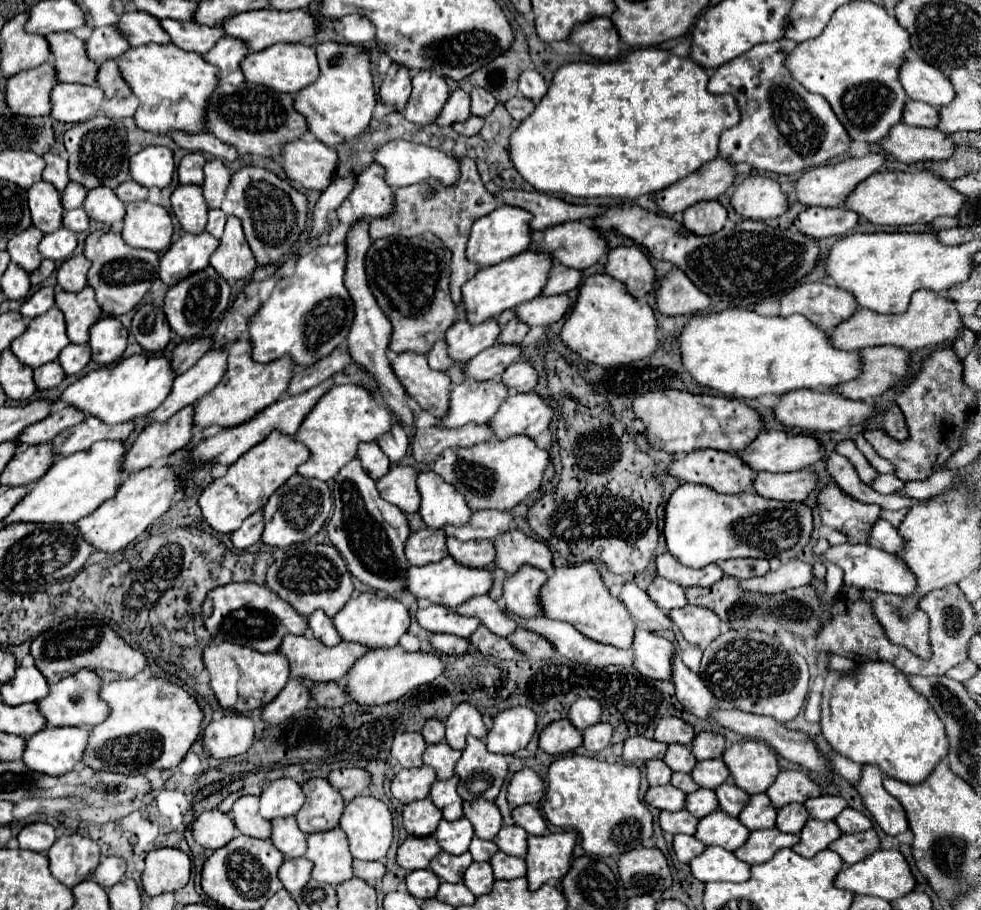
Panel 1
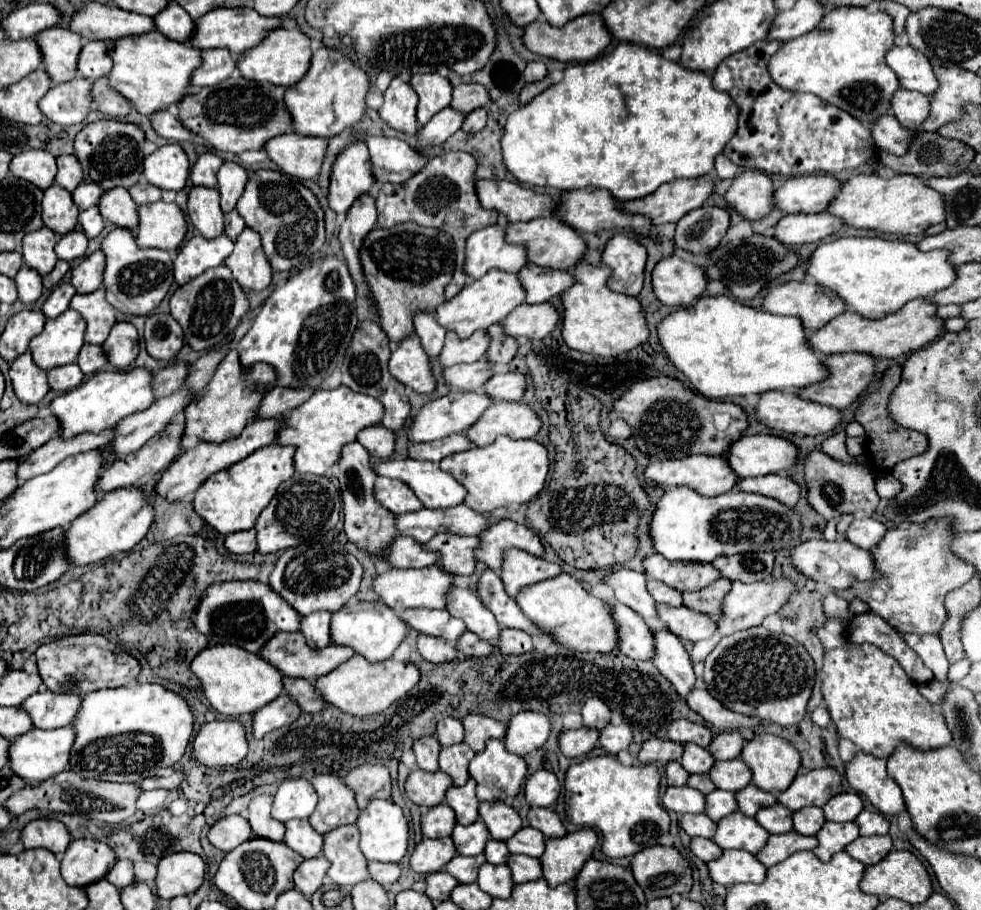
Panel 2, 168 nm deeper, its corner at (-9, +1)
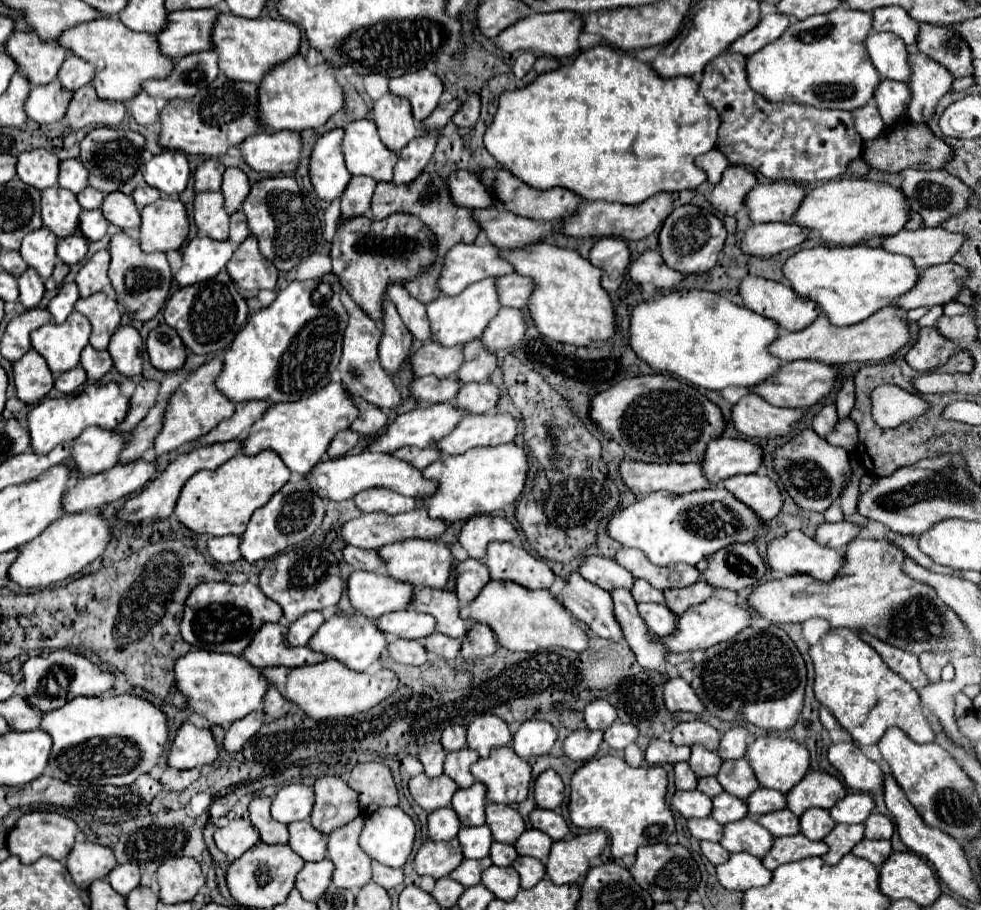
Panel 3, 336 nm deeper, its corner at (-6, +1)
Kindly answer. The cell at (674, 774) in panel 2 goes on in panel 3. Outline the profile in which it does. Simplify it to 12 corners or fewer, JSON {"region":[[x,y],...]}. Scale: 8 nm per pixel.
{"region":[[675,763],[675,787],[697,787],[697,775],[689,763]]}

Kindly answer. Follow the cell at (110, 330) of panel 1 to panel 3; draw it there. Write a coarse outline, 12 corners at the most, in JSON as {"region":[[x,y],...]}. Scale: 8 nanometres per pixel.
{"region":[[123,325],[109,353],[125,377],[141,373],[141,335]]}

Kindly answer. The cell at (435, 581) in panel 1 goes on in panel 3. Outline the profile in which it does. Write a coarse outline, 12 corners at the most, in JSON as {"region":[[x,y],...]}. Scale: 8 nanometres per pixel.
{"region":[[351,571],[347,595],[377,619],[407,609],[413,587],[383,573]]}

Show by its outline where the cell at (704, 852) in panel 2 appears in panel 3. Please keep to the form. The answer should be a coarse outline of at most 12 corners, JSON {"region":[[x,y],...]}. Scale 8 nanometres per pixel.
{"region":[[701,841],[701,851],[713,865],[731,857],[719,843]]}

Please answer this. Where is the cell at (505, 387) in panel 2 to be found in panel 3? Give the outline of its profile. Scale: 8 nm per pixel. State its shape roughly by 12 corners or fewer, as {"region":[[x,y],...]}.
{"region":[[467,383],[455,395],[465,413],[495,411],[499,389],[493,383]]}

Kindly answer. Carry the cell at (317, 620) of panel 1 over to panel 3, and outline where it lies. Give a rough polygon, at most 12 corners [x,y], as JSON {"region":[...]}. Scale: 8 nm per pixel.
{"region":[[309,611],[289,625],[287,641],[307,645],[323,623],[321,611]]}

